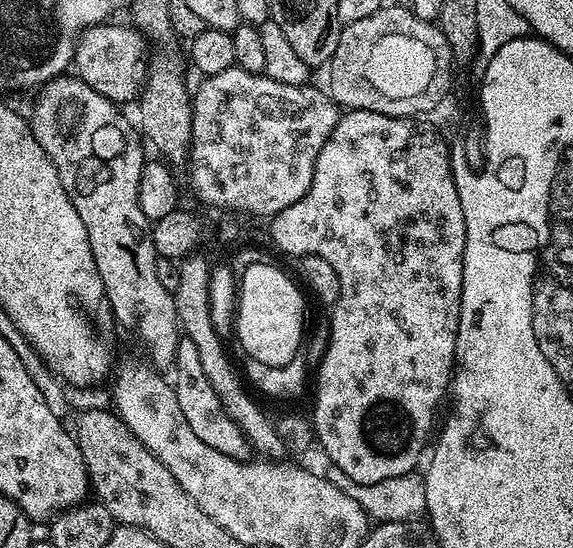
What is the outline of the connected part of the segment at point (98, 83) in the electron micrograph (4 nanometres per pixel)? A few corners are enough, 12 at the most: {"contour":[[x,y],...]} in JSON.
{"contour":[[132,25],[81,31],[72,69],[126,104],[147,77],[146,39]]}

